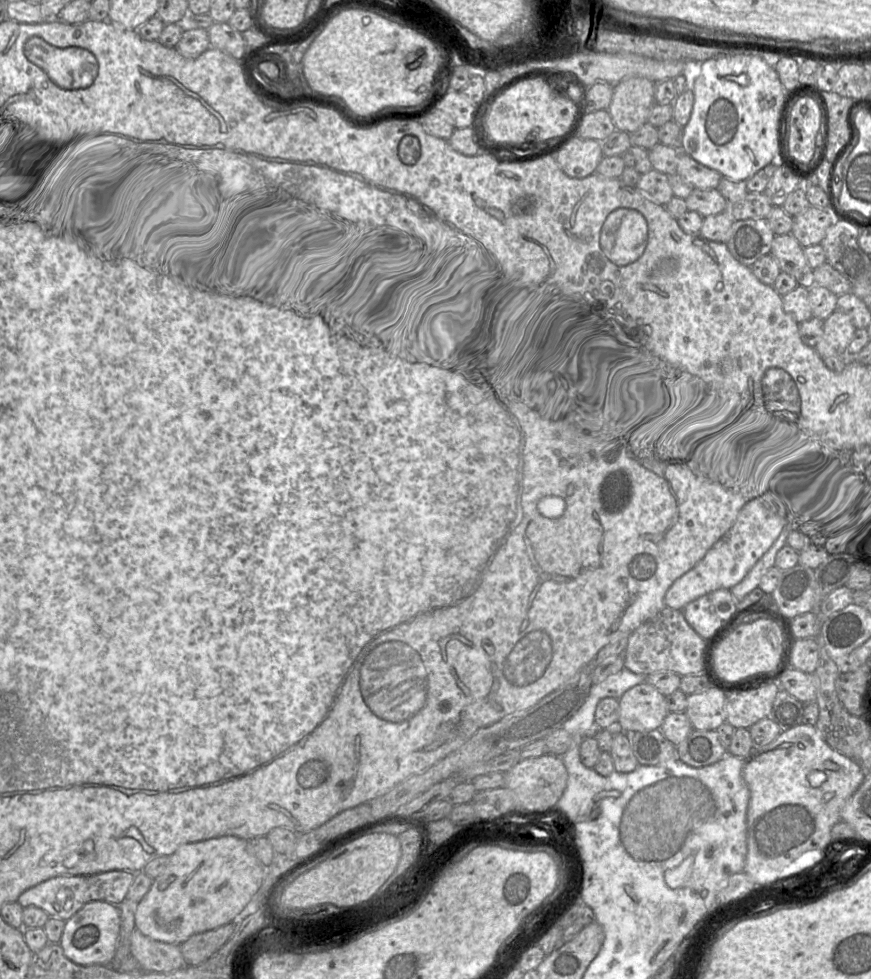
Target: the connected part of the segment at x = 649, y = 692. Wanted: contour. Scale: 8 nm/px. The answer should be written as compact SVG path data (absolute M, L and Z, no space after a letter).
M643 682L627 690L620 698L617 727L623 732L660 729L669 713L666 696Z

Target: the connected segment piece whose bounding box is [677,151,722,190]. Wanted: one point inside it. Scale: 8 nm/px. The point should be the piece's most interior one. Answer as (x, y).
(699, 176)

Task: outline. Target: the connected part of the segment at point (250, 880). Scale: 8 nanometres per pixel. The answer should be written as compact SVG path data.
M233 835L214 837L181 845L170 857L166 869L153 879L149 892L137 904L136 928L159 942L181 945L192 935L216 929L237 920L240 912L259 891L265 868L247 851L247 840Z

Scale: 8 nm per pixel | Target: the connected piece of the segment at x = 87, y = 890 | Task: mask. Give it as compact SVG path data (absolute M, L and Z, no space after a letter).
M114 870L95 875L63 875L48 879L24 891L17 903L23 908L35 906L44 910L50 917L69 920L85 904L91 901L104 901L113 905L121 905L136 873Z

